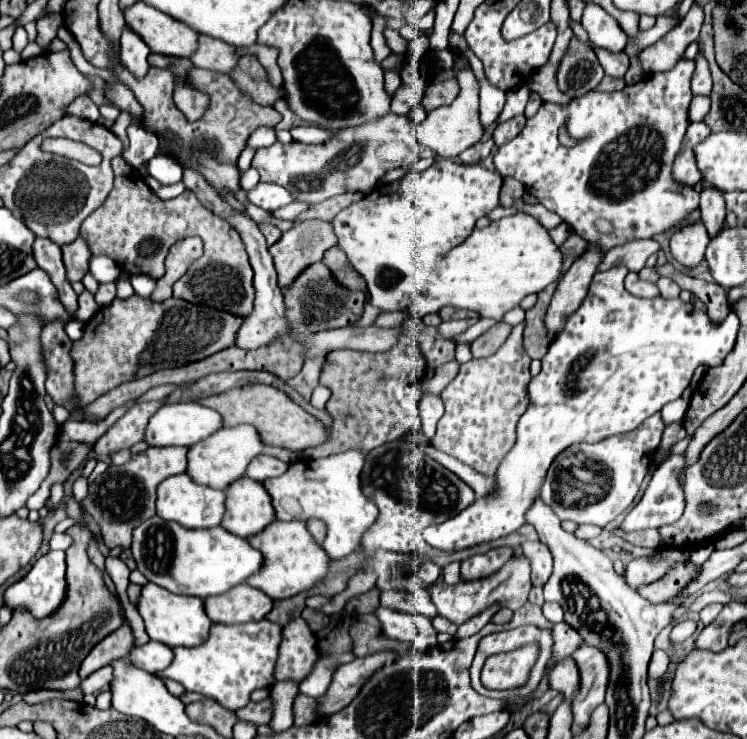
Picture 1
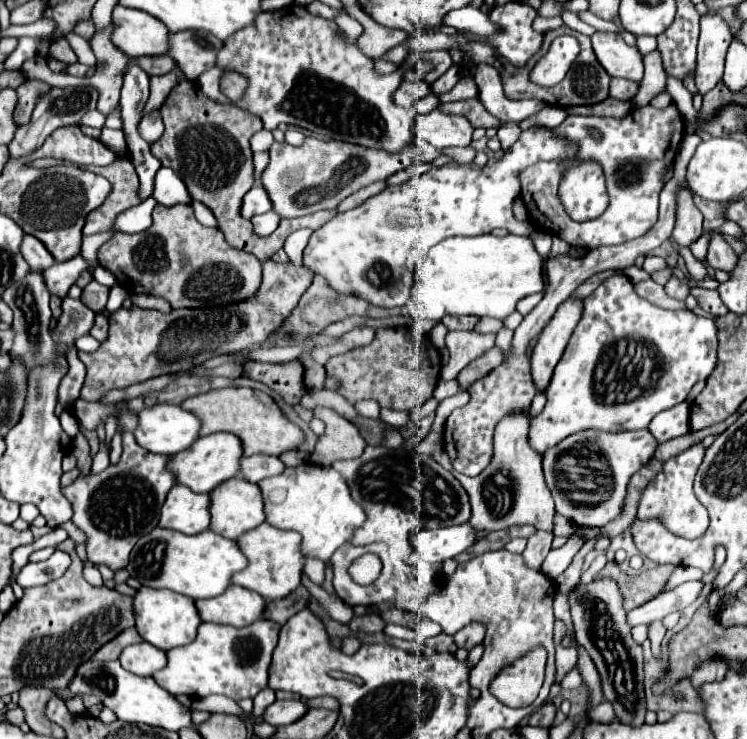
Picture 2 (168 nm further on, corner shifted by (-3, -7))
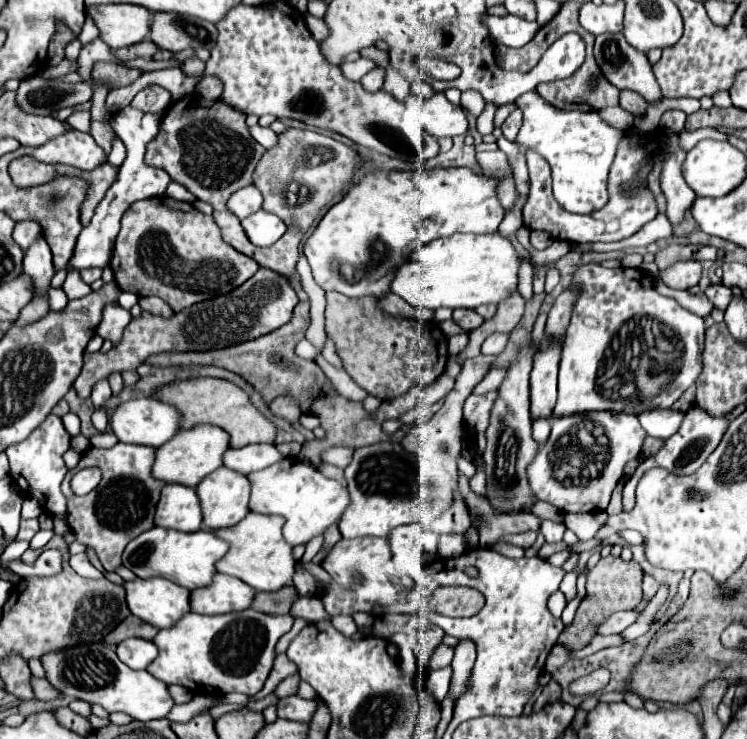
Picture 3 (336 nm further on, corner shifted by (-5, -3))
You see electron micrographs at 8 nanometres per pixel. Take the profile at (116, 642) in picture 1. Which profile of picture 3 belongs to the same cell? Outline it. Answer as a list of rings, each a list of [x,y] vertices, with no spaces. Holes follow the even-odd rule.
[[[130,615],[126,617],[126,621],[122,621],[122,625],[118,625],[118,629],[114,629],[104,643],[110,647],[116,647],[120,641],[128,639],[128,637],[142,637],[142,639],[152,639],[158,631],[154,631],[152,625],[146,625],[144,621],[138,621],[138,617]]]

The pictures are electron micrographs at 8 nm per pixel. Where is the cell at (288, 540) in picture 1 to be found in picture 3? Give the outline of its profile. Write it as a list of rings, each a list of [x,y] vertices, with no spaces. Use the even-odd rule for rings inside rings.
[[[250,513],[238,525],[216,531],[218,537],[230,543],[230,551],[216,565],[218,573],[238,577],[256,591],[278,591],[284,585],[290,585],[296,561],[292,557],[292,545],[288,545],[286,539],[282,537],[282,525],[284,517]]]

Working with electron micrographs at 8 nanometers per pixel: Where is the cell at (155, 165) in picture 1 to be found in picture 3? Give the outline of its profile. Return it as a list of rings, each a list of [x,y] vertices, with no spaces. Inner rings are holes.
[[[172,181],[168,187],[166,187],[166,193],[164,193],[166,197],[174,197],[174,199],[178,199],[178,201],[186,201],[186,203],[194,203],[196,201],[196,197],[192,195],[192,193],[188,193],[188,189],[186,187],[182,187],[182,185],[178,185],[176,181]]]

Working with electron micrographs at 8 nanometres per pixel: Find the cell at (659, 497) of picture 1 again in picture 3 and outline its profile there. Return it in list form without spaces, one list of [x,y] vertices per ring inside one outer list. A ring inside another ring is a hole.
[[[690,407],[688,413],[686,413],[686,417],[684,417],[684,423],[682,423],[682,427],[680,427],[680,431],[678,431],[676,435],[672,435],[670,439],[666,439],[664,447],[662,447],[656,455],[644,459],[644,461],[638,465],[638,469],[634,471],[634,475],[626,481],[624,499],[622,499],[624,511],[634,509],[634,501],[636,501],[634,493],[636,493],[638,481],[642,479],[642,475],[644,475],[648,469],[652,469],[652,467],[662,467],[662,469],[668,469],[670,473],[676,473],[676,475],[690,475],[690,473],[698,471],[700,465],[708,459],[708,455],[710,455],[710,453],[716,449],[716,445],[720,443],[720,439],[722,439],[722,435],[724,435],[726,427],[728,427],[728,421],[726,421],[724,417],[710,417],[706,411],[702,411],[702,409],[698,409],[698,407]]]

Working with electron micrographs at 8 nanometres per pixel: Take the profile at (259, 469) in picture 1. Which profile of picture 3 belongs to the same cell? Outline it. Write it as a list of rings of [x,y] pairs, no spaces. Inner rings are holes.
[[[256,443],[256,445],[246,445],[242,449],[228,449],[224,455],[224,465],[242,475],[250,475],[250,473],[262,471],[282,459],[284,457],[276,449],[276,445]]]

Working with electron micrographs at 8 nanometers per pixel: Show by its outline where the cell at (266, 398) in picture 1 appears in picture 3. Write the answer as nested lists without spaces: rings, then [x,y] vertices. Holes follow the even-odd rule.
[[[202,377],[202,379],[190,379],[190,381],[176,381],[170,385],[164,385],[156,399],[166,401],[170,405],[176,405],[182,413],[182,427],[192,429],[196,425],[208,423],[224,429],[230,435],[230,447],[240,449],[250,443],[274,443],[278,435],[278,427],[266,419],[250,401],[248,393],[240,389],[232,381],[214,379],[214,377]]]

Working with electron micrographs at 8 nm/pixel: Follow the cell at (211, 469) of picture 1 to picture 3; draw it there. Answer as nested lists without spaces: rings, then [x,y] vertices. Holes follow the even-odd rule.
[[[196,425],[194,429],[182,429],[172,441],[158,447],[154,461],[154,477],[166,483],[180,483],[186,487],[196,487],[206,475],[222,467],[222,457],[230,449],[230,435],[214,425]]]

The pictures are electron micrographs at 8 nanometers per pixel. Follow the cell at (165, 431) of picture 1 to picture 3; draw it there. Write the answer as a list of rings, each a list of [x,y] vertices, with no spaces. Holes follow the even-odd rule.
[[[130,399],[114,411],[110,427],[114,435],[124,443],[160,447],[174,435],[178,435],[178,431],[182,429],[182,413],[178,411],[178,407],[172,407],[170,403],[164,403],[160,399]]]

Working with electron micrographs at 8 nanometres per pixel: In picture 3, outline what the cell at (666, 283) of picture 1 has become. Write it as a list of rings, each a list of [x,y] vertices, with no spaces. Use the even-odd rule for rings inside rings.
[[[682,261],[682,263],[674,263],[666,271],[660,271],[660,277],[668,287],[686,291],[700,281],[700,273],[702,267],[698,261]]]

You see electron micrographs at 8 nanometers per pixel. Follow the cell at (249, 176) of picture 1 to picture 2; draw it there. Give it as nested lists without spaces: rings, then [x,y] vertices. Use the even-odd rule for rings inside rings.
[[[258,151],[258,153],[254,153],[254,165],[256,165],[256,183],[258,183],[258,179],[260,179],[260,175],[262,175],[264,167],[268,165],[268,161],[270,161],[268,151]]]

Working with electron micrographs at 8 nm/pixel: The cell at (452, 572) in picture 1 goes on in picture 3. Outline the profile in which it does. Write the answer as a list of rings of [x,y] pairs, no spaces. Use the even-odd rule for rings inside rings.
[[[450,533],[440,537],[440,555],[448,559],[456,559],[466,551],[466,541],[464,535],[460,533]]]

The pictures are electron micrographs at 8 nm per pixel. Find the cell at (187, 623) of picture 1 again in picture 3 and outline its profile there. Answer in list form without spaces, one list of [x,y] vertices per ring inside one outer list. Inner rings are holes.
[[[136,579],[124,583],[126,601],[138,619],[154,625],[158,631],[170,629],[190,613],[190,591],[166,579]]]

